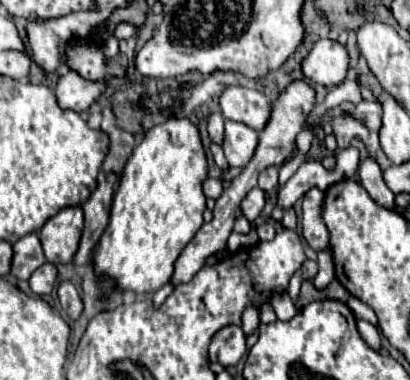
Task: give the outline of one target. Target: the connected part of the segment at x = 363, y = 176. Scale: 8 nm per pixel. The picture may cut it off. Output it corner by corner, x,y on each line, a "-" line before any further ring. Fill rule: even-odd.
366,157
362,163
360,163
360,169
358,169
358,175
360,175
360,183
362,187
370,193
370,197
382,205
382,207
388,207
388,209
394,209
394,193
386,187
384,183
384,177
382,177
382,169
380,165
376,163
374,157

